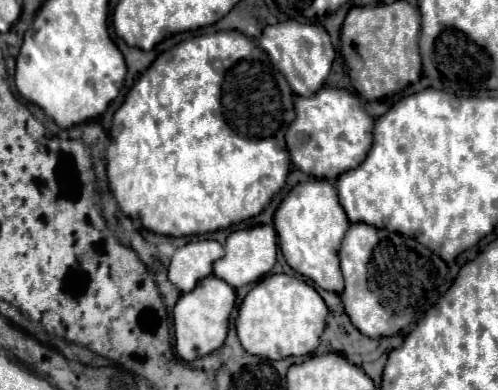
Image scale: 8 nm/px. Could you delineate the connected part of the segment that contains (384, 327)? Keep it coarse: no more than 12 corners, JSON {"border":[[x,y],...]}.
{"border":[[350,225],[342,303],[390,337],[438,299],[446,263],[412,237]]}

